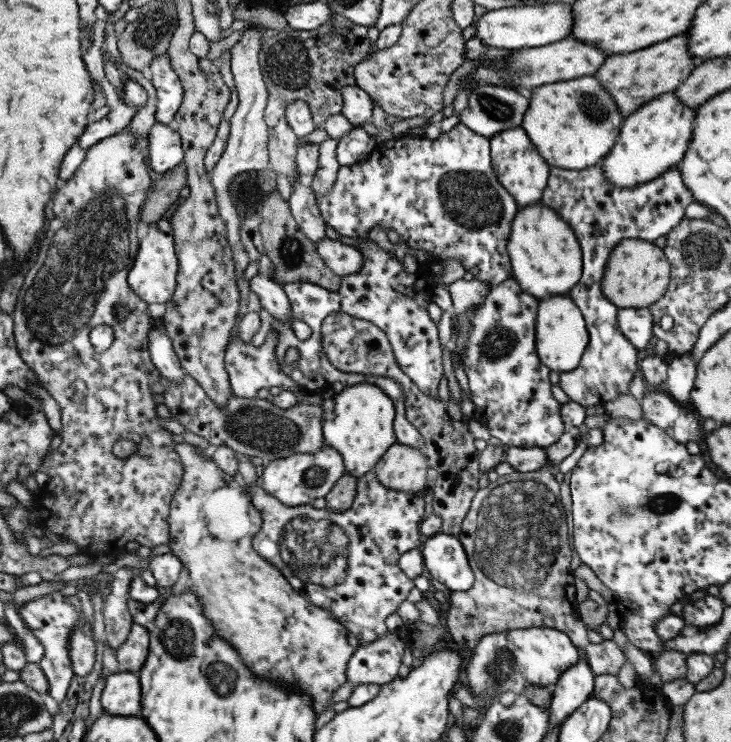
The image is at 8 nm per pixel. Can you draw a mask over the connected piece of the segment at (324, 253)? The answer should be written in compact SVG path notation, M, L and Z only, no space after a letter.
M328 237L320 238L314 244L325 266L338 277L355 274L362 267L361 253L355 247Z

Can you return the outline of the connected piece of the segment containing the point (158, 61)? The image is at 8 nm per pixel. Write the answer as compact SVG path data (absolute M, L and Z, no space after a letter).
M166 54L153 58L146 70L150 74L151 85L157 98L154 120L156 123L172 126L173 116L182 102L182 87L177 74L173 72Z

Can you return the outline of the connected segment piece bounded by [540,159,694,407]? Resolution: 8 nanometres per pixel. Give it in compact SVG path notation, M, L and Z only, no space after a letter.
M601 160L581 171L548 167L547 184L540 202L550 207L575 234L582 254L580 279L567 295L579 308L588 332L587 346L578 365L569 372L559 373L556 384L568 398L583 407L601 405L618 394L627 394L627 387L637 367L637 349L621 334L617 325L618 308L601 292L601 279L611 249L623 239L635 238L653 242L666 235L684 217L684 210L694 201L683 186L677 166L663 176L639 184L637 188L609 186L601 174Z

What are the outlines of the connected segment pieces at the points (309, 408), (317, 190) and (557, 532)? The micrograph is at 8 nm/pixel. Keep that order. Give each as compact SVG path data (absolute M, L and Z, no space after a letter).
M187 373L178 383L167 380L162 396L162 404L168 408L170 416L177 420L185 431L197 434L213 446L226 446L236 454L261 457L265 464L276 458L285 458L290 454L316 453L321 445L325 445L322 436L322 410L318 405L307 405L302 402L283 410L275 406L270 398L241 398L231 393L227 397L224 407L220 409Z
M327 138L318 144L317 172L315 172L315 178L308 182L314 196L315 194L327 194L333 187L339 168L334 151L336 144L335 138Z
M541 466L537 471L524 473L513 470L499 476L496 484L491 483L478 489L456 537L474 574L474 582L469 590L451 591L447 600L442 621L447 631L446 637L453 646L468 653L485 634L547 627L560 630L570 638L577 650L585 656L594 676L617 674L624 658L612 639L604 639L596 644L587 641L587 628L578 613L577 590L573 588L573 576L569 568L571 540L567 535L566 516L559 497L559 483L549 473L548 467Z

